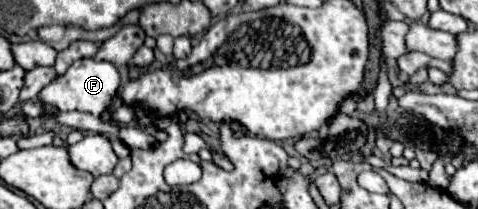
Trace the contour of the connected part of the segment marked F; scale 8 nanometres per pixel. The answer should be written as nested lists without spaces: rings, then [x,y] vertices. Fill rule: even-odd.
[[[82,58],[76,60],[62,76],[46,84],[40,90],[38,100],[56,110],[80,110],[80,112],[90,112],[94,116],[102,116],[108,110],[118,88],[120,88],[120,74],[114,64],[96,62],[94,58]]]

